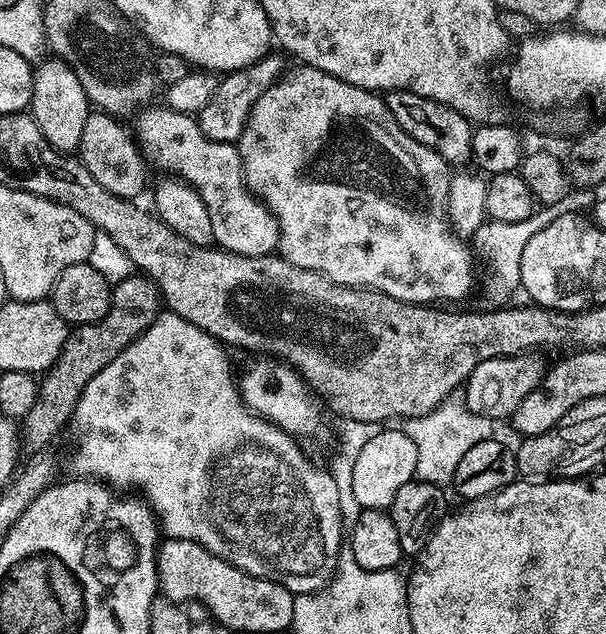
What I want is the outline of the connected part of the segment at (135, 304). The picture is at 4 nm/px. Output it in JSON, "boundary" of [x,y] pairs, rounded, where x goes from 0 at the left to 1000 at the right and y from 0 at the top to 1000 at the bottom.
{"boundary":[[[218,429],[206,442],[188,446],[183,459],[183,484],[170,503],[157,509],[125,513],[112,525],[104,554],[94,568],[69,591],[64,603],[64,628],[48,644],[35,662],[35,697],[40,705],[53,703],[58,713],[79,708],[78,700],[96,685],[109,666],[119,664],[124,640],[130,636],[134,618],[173,574],[186,574],[193,562],[226,530],[238,527],[266,494],[266,465],[256,446],[229,429]]]}

